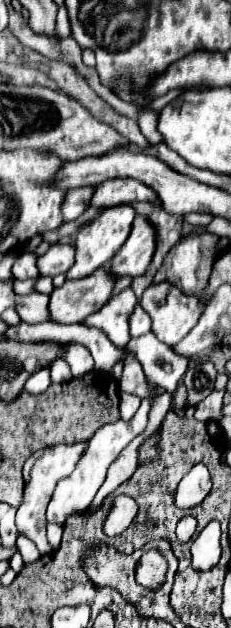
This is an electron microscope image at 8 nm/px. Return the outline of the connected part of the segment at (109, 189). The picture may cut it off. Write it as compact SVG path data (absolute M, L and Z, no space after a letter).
M114 178L96 186L96 192L90 200L90 206L98 206L100 210L120 204L134 204L134 202L150 202L160 204L156 192L142 182L130 178Z

